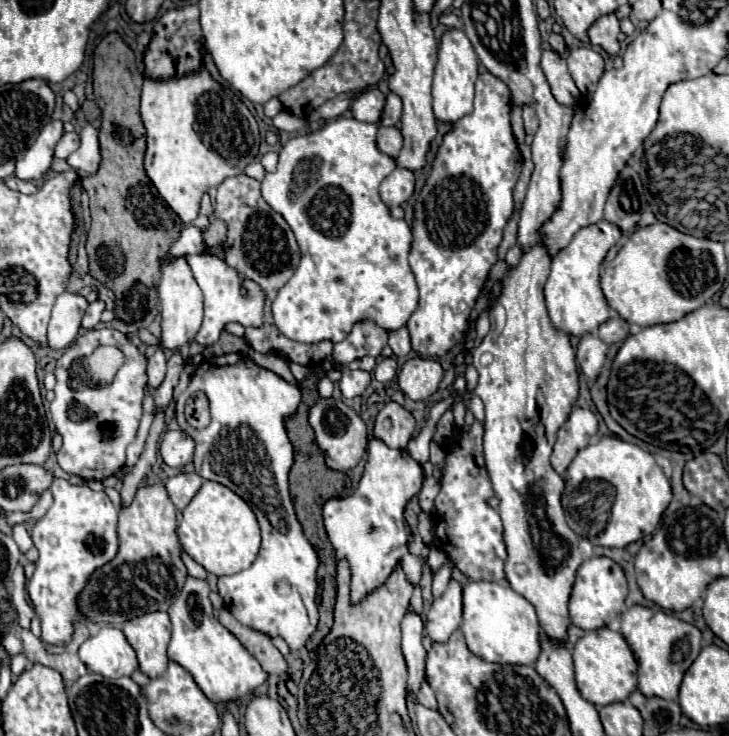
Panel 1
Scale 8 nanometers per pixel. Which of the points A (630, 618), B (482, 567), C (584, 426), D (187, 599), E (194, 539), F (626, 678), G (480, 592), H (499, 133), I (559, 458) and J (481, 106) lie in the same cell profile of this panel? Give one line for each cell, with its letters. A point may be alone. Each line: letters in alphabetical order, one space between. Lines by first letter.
A
B
C I
D
E
F
G
H J

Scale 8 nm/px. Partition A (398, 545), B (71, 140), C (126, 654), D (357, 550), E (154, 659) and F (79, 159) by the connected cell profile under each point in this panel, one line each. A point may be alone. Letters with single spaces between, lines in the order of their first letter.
A D
B
C
E
F

